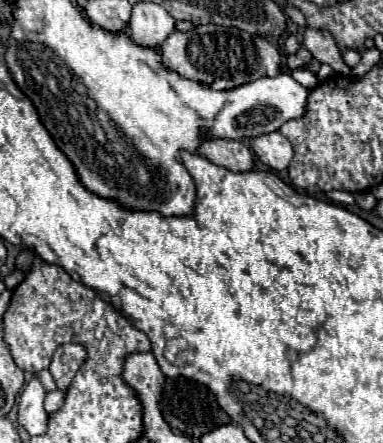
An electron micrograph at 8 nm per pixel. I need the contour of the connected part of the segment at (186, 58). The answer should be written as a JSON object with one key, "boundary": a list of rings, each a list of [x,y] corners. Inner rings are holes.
{"boundary":[[[199,25],[187,33],[171,33],[163,45],[163,61],[169,69],[177,69],[183,77],[207,83],[211,89],[233,89],[245,81],[259,77],[277,77],[281,73],[281,57],[277,47],[267,39],[255,37],[247,31],[223,25]]]}

